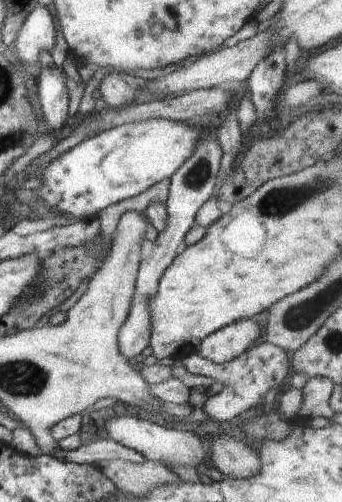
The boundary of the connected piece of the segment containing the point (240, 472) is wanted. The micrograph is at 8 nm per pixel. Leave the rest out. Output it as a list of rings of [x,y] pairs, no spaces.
[[[214,434],[210,436],[210,438],[210,456],[212,456],[212,460],[209,461],[209,464],[222,472],[225,477],[247,479],[248,477],[253,477],[260,472],[261,464],[259,462],[259,456],[257,455],[257,452],[250,447],[250,445],[236,440],[234,437],[228,434]]]

